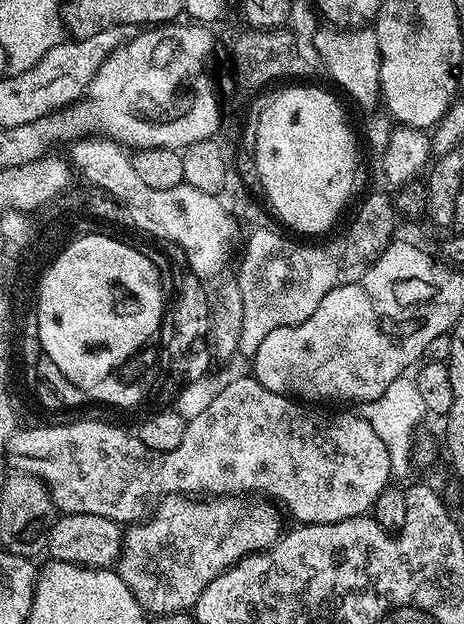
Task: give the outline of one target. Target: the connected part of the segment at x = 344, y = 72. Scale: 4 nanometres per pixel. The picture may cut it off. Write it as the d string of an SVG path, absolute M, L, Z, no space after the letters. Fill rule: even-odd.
M371 27L324 28L312 34L322 68L359 106L371 109L378 105L381 92L381 51L376 30Z

